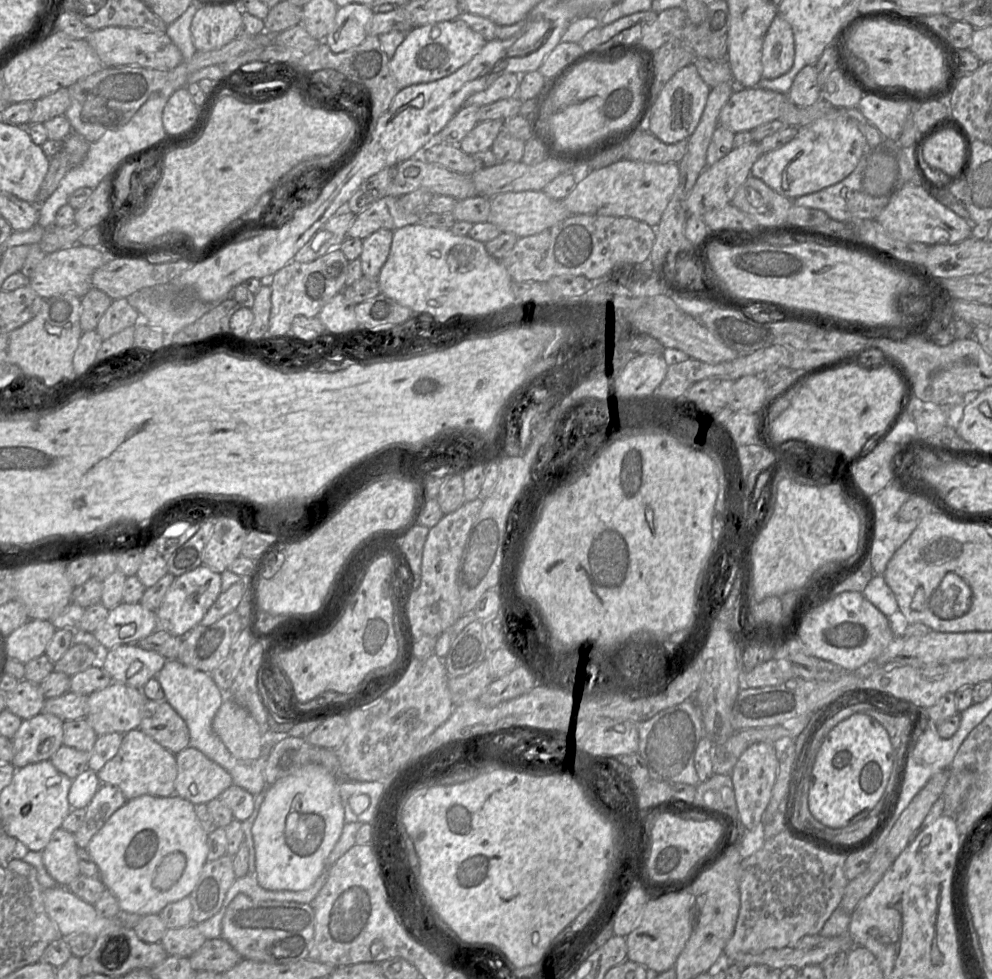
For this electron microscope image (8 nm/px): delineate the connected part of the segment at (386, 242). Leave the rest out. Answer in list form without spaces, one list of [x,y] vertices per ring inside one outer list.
[[[379,229],[363,239],[363,249],[359,257],[364,277],[377,278],[385,264],[393,239],[393,231]]]

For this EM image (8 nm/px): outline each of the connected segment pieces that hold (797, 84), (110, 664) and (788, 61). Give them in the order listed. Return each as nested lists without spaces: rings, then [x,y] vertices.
[[[807,65],[798,72],[787,96],[799,107],[811,106],[821,98],[815,65]]]
[[[124,644],[104,652],[98,663],[111,676],[113,682],[142,689],[151,678],[157,676],[166,661],[158,652],[145,650],[136,644]]]
[[[777,14],[762,45],[762,78],[775,79],[787,73],[794,63],[795,42],[790,24]]]

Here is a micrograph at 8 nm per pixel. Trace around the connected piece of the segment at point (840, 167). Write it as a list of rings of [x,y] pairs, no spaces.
[[[841,111],[829,113],[797,128],[798,134],[793,140],[763,153],[751,168],[751,176],[761,179],[771,189],[791,200],[842,181],[856,168],[868,148],[858,126]]]

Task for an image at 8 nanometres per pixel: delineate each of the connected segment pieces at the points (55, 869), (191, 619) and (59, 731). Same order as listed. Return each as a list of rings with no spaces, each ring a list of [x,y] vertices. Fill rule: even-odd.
[[[63,828],[56,829],[42,851],[45,869],[62,887],[67,887],[81,874],[74,834]]]
[[[206,565],[177,576],[156,610],[157,629],[184,637],[197,626],[221,593],[221,573]]]
[[[44,712],[23,720],[11,739],[14,767],[50,760],[63,745],[63,725],[62,719]]]

